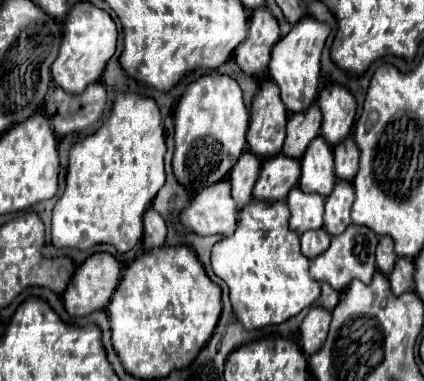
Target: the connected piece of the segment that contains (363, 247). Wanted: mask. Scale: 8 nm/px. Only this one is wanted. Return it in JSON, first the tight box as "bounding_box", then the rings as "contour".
{"bounding_box":[310,225,378,293],"contour":[[[350,225],[342,235],[332,237],[328,251],[324,251],[320,257],[310,261],[312,279],[320,283],[328,283],[338,293],[348,289],[352,279],[360,279],[362,283],[368,285],[372,281],[372,275],[376,273],[376,263],[374,263],[376,245],[378,245],[378,237],[372,229],[366,229],[362,225]]]}

